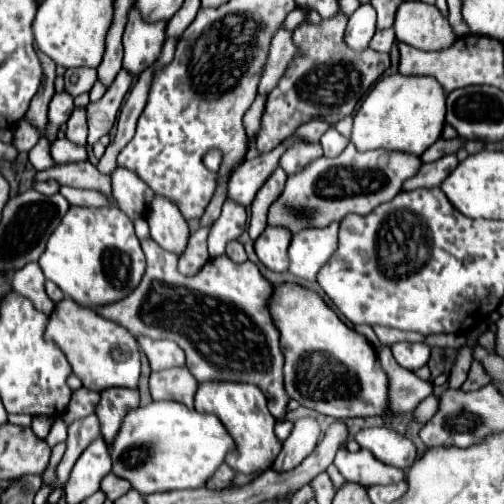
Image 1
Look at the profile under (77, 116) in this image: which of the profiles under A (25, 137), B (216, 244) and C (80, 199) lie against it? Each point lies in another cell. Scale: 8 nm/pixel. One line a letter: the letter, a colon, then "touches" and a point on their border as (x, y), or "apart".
A: apart
B: apart
C: apart

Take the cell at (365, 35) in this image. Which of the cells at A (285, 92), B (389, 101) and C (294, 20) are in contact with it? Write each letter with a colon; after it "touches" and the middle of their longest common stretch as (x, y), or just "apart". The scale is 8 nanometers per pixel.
A: touches (347, 43)
B: apart
C: apart

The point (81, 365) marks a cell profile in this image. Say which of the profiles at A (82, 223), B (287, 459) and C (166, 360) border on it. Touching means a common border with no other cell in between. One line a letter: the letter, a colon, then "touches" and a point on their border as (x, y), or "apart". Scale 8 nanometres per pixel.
A: touches (79, 303)
B: apart
C: touches (137, 344)

